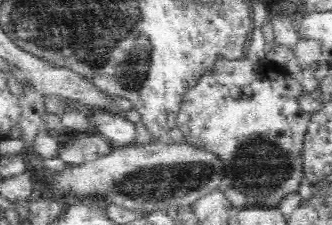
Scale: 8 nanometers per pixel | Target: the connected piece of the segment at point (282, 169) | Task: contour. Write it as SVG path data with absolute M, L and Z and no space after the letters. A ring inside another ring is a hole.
M268 54L259 61L250 61L246 57L235 60L219 57L185 93L176 117L176 135L216 152L223 161L226 179L220 188L226 191L237 209L249 205L276 206L287 193L298 191L305 184L302 151L313 117L312 96L309 86L290 75L277 55Z

